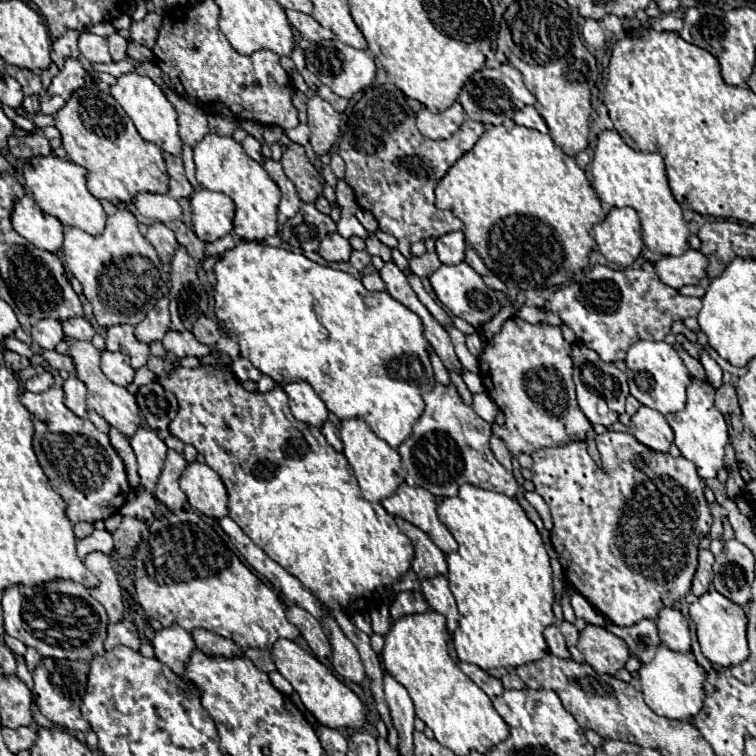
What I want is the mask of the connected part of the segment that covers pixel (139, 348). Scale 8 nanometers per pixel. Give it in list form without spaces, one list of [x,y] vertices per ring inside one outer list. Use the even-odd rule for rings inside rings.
[[[132,325],[110,327],[106,333],[106,349],[128,355],[134,369],[146,367],[148,357],[150,357],[150,347],[136,337]]]

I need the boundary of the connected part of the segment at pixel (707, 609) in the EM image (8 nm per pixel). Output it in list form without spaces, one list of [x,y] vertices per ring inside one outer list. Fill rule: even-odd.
[[[712,589],[700,595],[694,603],[690,603],[690,619],[696,625],[698,641],[700,641],[700,649],[704,657],[708,657],[714,665],[732,667],[748,659],[748,639],[746,639],[748,617],[740,605],[726,599],[716,589]]]

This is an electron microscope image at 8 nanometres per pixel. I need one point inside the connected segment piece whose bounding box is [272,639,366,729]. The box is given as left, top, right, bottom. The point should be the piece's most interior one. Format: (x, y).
(327, 698)

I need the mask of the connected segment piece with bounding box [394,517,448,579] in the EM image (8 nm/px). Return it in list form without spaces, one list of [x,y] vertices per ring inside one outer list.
[[[394,517],[398,529],[410,537],[412,545],[414,545],[414,551],[416,551],[416,557],[412,561],[412,569],[416,571],[416,575],[420,579],[428,577],[428,575],[444,575],[448,571],[448,565],[446,565],[446,557],[444,553],[430,541],[430,537],[420,531],[416,525],[404,521],[402,517]]]

